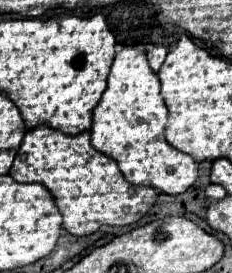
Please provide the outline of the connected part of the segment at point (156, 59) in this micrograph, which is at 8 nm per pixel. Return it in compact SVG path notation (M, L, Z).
M149 46L147 50L147 58L149 58L149 66L153 72L157 72L161 68L161 64L165 62L167 56L167 48L165 46Z

